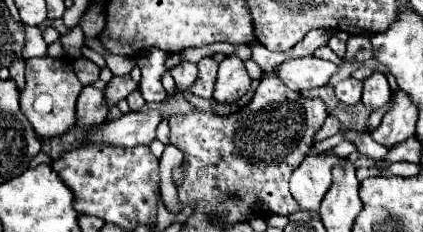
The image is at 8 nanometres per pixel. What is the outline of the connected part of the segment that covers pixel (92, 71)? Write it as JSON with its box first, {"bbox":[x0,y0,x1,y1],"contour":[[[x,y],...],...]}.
{"bbox":[74,57,100,83],"contour":[[[80,57],[80,59],[74,61],[74,73],[76,73],[76,77],[82,83],[94,83],[100,77],[98,65],[92,63],[92,61],[88,61],[88,59],[84,59],[84,57]]]}

